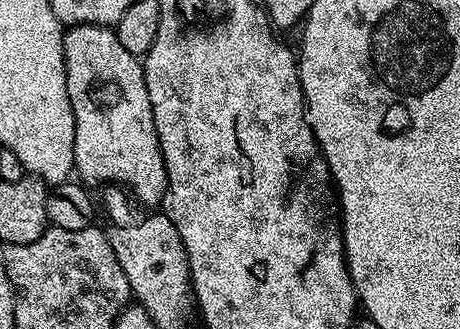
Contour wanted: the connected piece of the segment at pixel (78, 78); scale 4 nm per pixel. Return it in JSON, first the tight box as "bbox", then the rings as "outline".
{"bbox":[65,24,169,206],"outline":[[[74,24],[72,27],[66,31],[65,34],[65,73],[67,74],[67,94],[71,98],[71,110],[75,114],[75,162],[73,163],[73,167],[75,169],[76,175],[79,177],[86,185],[89,184],[113,184],[117,183],[117,186],[120,186],[130,197],[133,196],[138,200],[141,204],[153,204],[149,206],[157,206],[157,204],[166,199],[168,190],[169,190],[169,179],[167,178],[167,170],[165,169],[165,163],[163,162],[163,150],[161,149],[161,143],[159,142],[159,134],[155,130],[155,118],[153,117],[153,107],[151,106],[151,98],[147,94],[147,82],[145,81],[145,70],[142,64],[142,61],[138,59],[136,56],[132,56],[130,52],[126,48],[119,43],[119,38],[117,37],[116,31],[112,27],[103,25],[103,24]]]}

